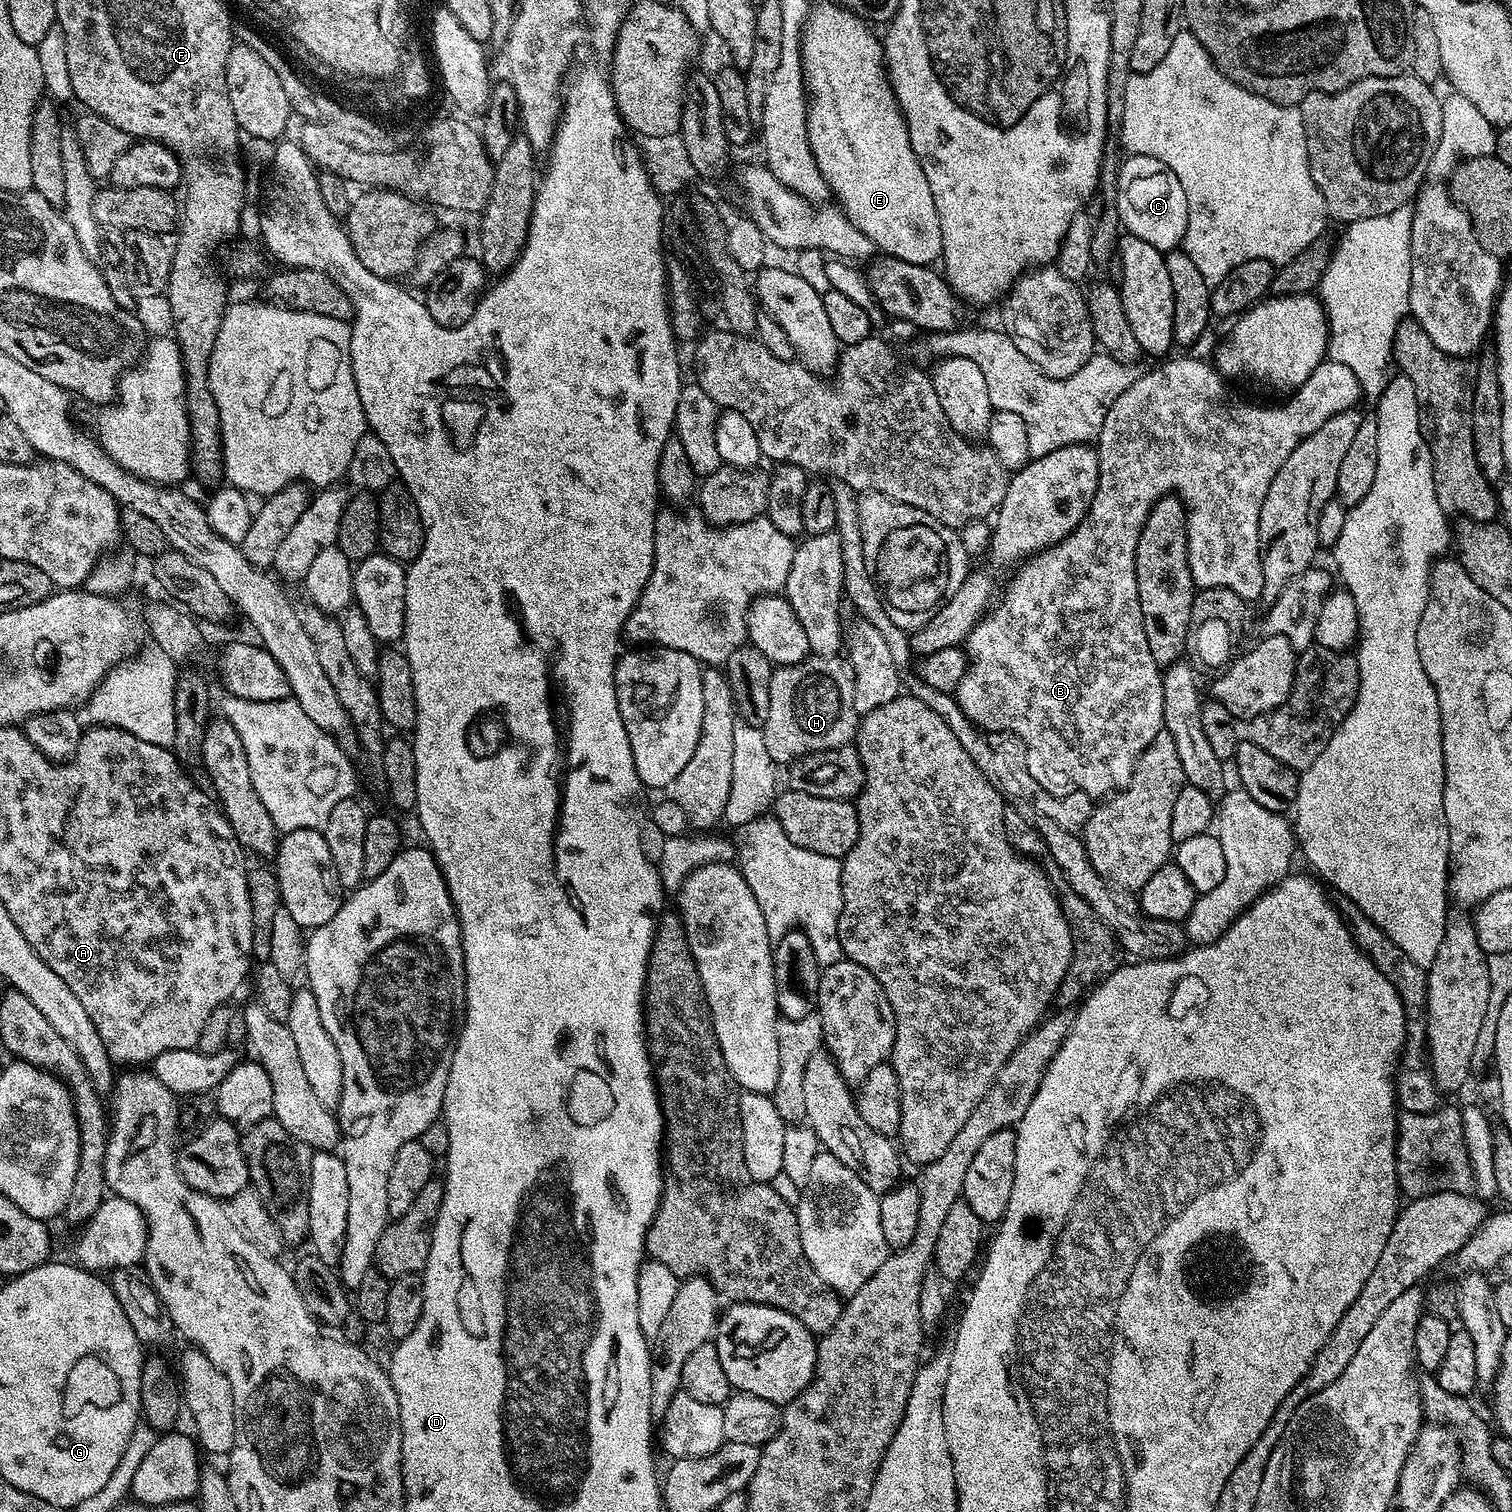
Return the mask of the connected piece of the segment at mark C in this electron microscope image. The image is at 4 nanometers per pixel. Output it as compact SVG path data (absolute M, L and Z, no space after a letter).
M1137 156L1134 163L1136 177L1128 184L1128 204L1119 205L1123 227L1162 253L1179 249L1188 228L1188 198L1182 182L1158 158Z

